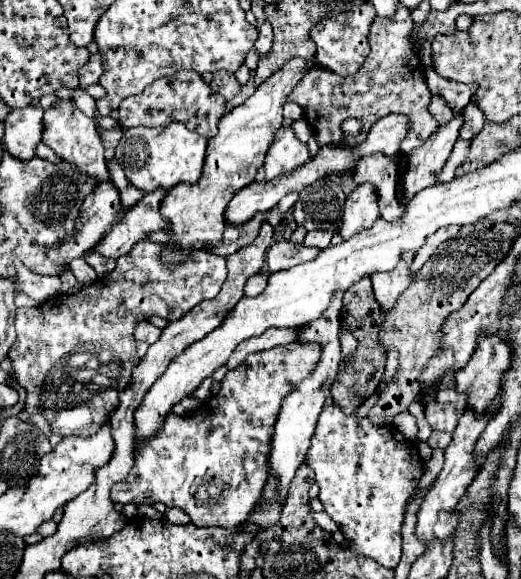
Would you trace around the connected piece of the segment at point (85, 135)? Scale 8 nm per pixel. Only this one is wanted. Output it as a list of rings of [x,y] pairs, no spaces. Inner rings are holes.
[[[63,100],[55,104],[51,110],[43,116],[43,142],[55,150],[57,156],[61,156],[65,162],[75,166],[81,174],[95,178],[95,182],[111,182],[105,156],[103,156],[103,142],[99,138],[97,126],[93,118],[87,118],[71,100]]]

